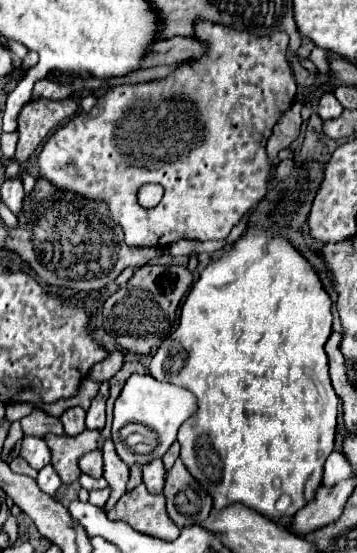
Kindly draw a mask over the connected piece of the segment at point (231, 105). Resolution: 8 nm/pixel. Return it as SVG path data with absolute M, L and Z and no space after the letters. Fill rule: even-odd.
M201 22L199 28L195 30L195 36L199 40L203 38L209 44L209 50L193 66L181 66L177 72L173 72L173 74L169 74L167 78L161 78L161 80L153 80L153 82L145 82L145 84L125 84L125 86L115 86L115 88L107 90L99 98L99 104L95 104L95 108L91 112L87 112L87 114L83 112L83 114L71 118L65 126L57 128L49 136L49 140L43 144L41 154L39 154L39 176L49 180L57 190L69 190L69 192L79 194L83 198L105 202L107 210L109 210L109 216L123 228L125 240L127 240L129 246L165 248L165 246L169 246L169 244L173 244L181 238L199 240L199 242L203 242L203 240L225 240L229 236L231 228L267 194L267 184L269 184L269 176L271 176L273 166L271 166L271 160L265 152L265 144L267 144L267 138L271 136L273 126L279 122L283 112L293 104L295 92L297 92L293 70L291 70L289 60L287 60L289 36L275 32L275 36L257 38L257 36L247 34L247 32L235 32L227 26L211 24L211 22ZM149 182L157 182L165 188L165 196L155 208L143 208L137 202L137 190L143 184L149 184Z

